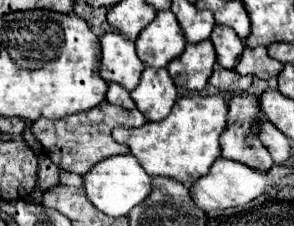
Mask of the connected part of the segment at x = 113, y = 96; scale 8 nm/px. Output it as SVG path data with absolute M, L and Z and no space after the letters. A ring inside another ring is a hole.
M114 82L108 84L106 102L108 102L108 104L114 104L114 106L122 106L122 108L126 108L126 110L132 110L132 108L134 108L134 102L132 102L132 98L130 98L130 92L124 90L124 88L120 88L120 86L114 84Z

